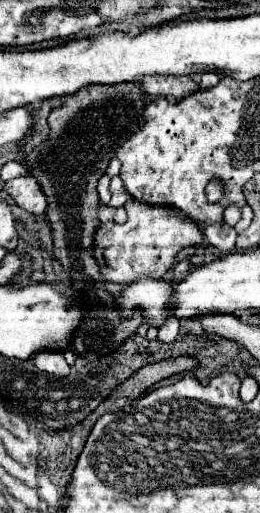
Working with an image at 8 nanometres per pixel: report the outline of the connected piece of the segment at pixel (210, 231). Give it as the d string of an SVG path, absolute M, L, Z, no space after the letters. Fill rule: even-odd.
M210 224L210 226L200 226L204 230L206 242L216 246L222 254L230 254L234 250L236 242L236 230L228 224Z

